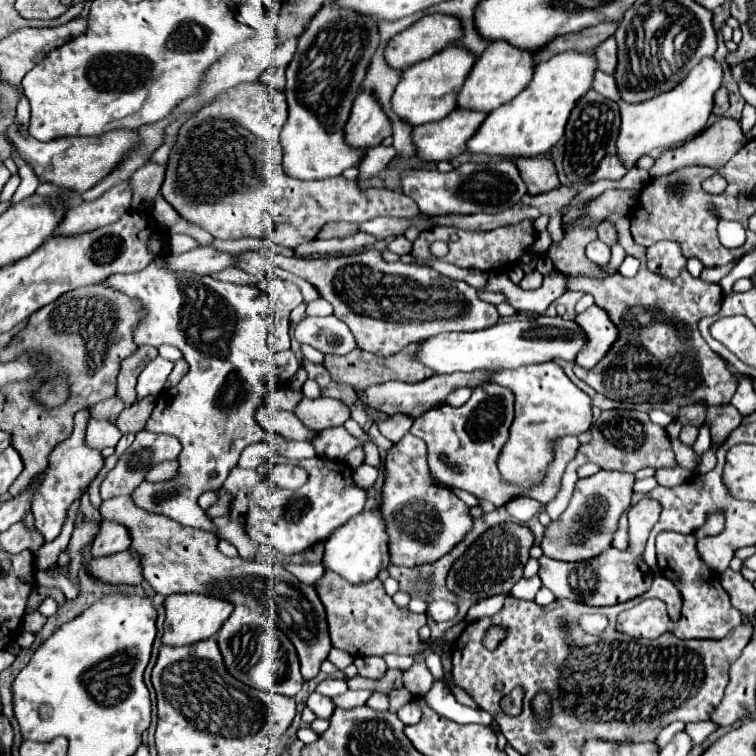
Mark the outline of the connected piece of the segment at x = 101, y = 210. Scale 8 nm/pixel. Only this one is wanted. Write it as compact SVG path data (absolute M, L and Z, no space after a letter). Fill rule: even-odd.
M124 180L104 192L102 198L70 208L54 234L82 234L116 222L130 208L130 200L130 180Z

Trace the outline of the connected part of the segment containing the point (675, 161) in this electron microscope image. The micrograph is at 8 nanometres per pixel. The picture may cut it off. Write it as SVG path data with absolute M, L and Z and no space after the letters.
M718 118L714 120L706 130L702 130L698 136L694 136L692 140L684 142L682 146L676 146L676 148L670 148L666 152L662 152L656 162L650 166L648 174L650 176L662 176L662 174L670 174L682 166L710 166L710 168L722 168L726 164L726 160L730 160L732 156L740 150L747 141L745 141L745 135L741 130L740 118Z

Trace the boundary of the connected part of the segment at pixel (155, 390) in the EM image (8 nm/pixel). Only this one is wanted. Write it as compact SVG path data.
M154 358L138 376L138 386L136 386L136 402L144 400L146 396L160 396L166 384L168 374L172 372L172 362L164 360L164 358Z

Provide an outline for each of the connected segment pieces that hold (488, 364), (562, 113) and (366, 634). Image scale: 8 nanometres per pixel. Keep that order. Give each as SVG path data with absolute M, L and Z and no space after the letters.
M538 316L536 320L514 320L504 324L494 324L478 332L444 332L434 338L428 338L420 352L418 360L430 366L436 374L454 374L454 372L476 372L476 370L514 370L528 364L542 364L552 360L574 362L582 346L586 344L586 334L574 320L564 320L562 316Z
M596 48L566 50L546 62L540 62L534 70L532 82L514 100L502 104L488 114L478 132L468 140L468 152L488 154L496 158L528 158L548 152L564 136L564 126L574 104L592 88L594 72L598 70L598 60L594 52Z
M324 572L316 582L316 592L326 608L326 618L330 626L332 646L344 652L358 652L360 656L386 656L386 654L404 654L418 658L432 646L454 644L454 640L466 628L466 622L458 622L448 628L438 640L422 640L418 630L424 626L424 614L414 614L408 608L398 608L394 600L384 592L382 582L376 578L366 584L350 584L334 572Z

